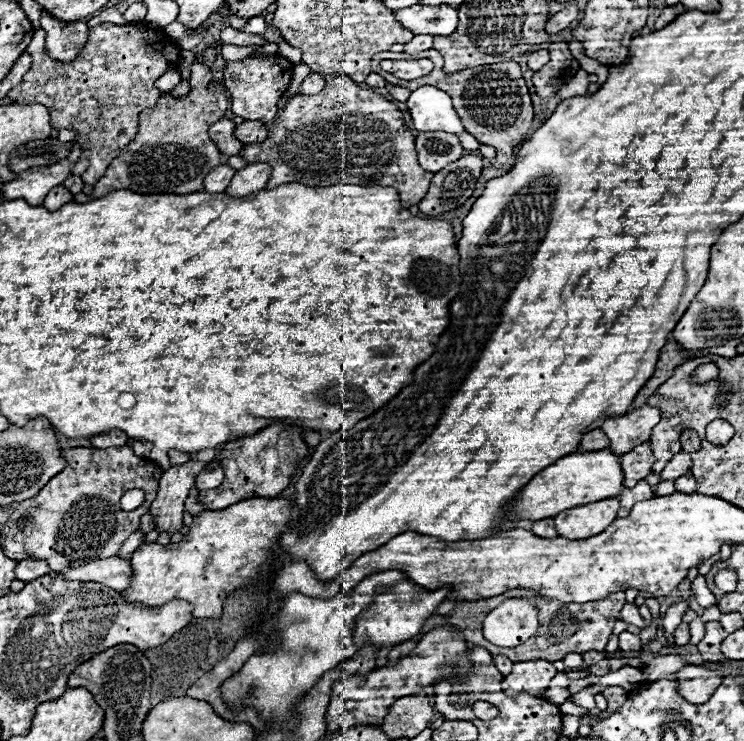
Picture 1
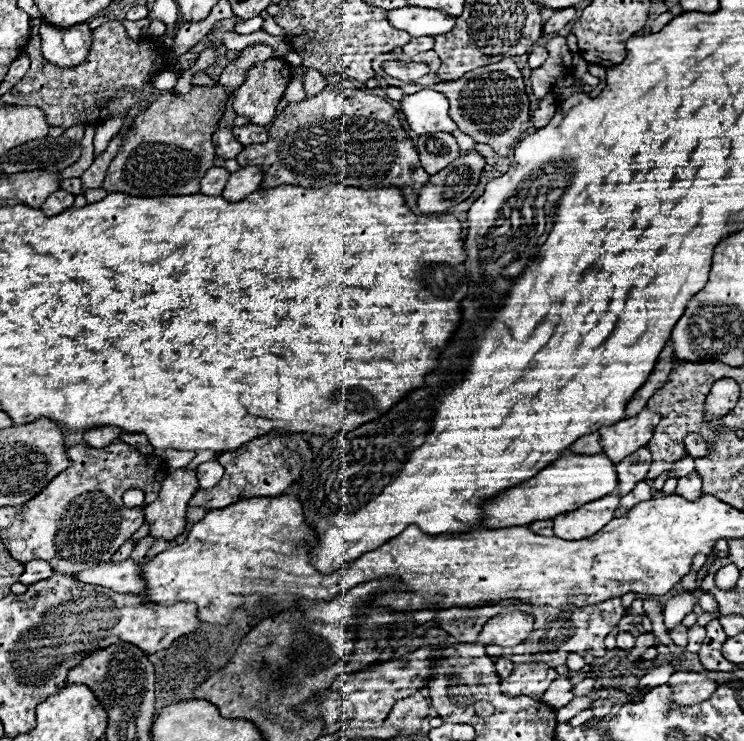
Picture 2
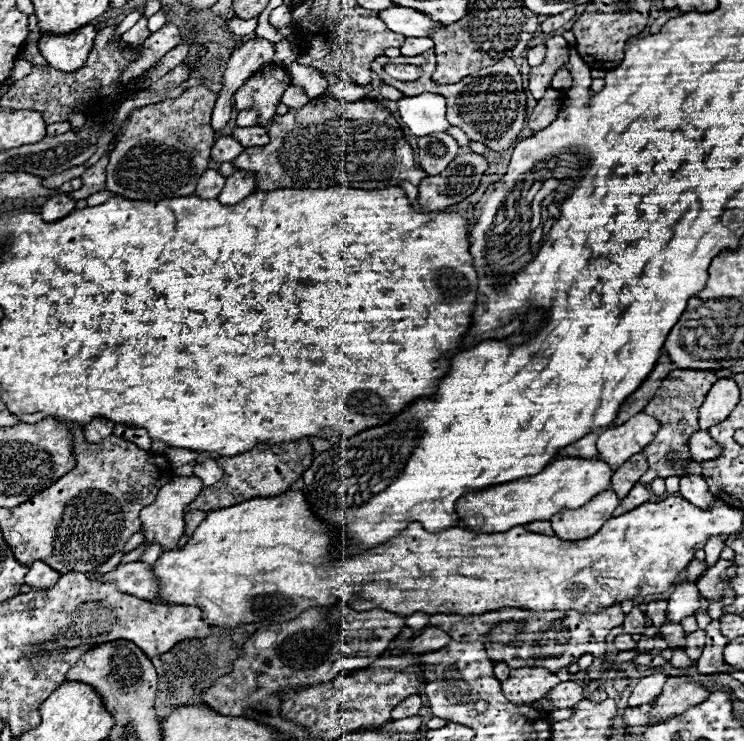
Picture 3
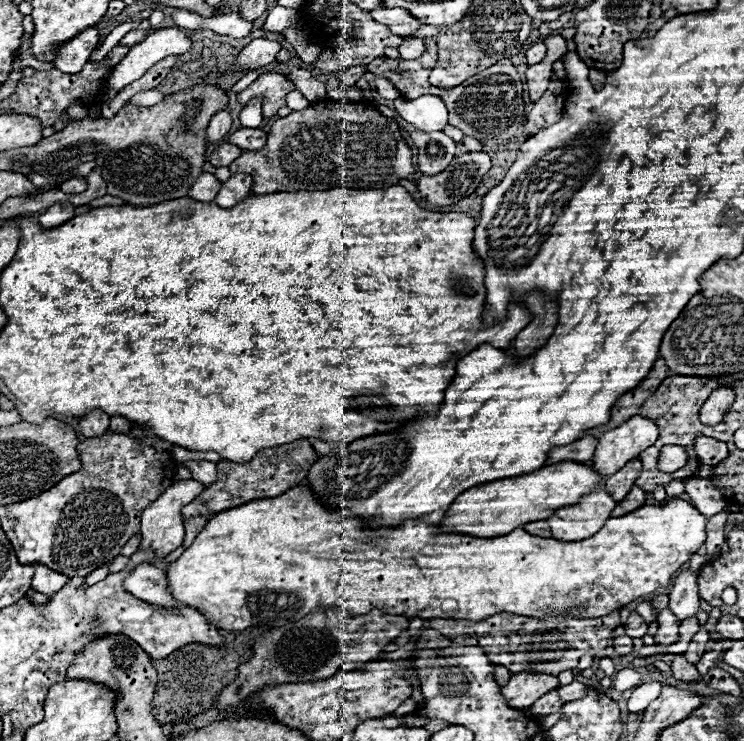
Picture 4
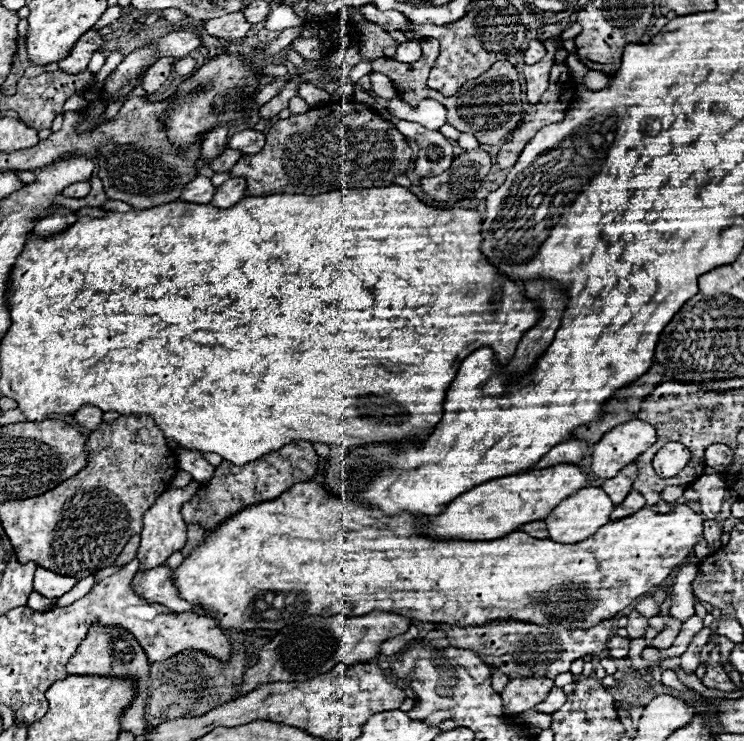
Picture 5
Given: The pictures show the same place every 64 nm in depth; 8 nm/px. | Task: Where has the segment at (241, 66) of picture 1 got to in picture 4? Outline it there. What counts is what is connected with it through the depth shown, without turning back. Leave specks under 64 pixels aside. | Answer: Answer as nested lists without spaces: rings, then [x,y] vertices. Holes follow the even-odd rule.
[[[262,74],[258,76],[246,90],[238,92],[238,100],[240,104],[248,104],[254,96],[264,96],[264,104],[262,104],[262,112],[264,118],[272,118],[282,106],[286,106],[286,96],[288,92],[294,90],[294,84],[280,76],[280,74]]]

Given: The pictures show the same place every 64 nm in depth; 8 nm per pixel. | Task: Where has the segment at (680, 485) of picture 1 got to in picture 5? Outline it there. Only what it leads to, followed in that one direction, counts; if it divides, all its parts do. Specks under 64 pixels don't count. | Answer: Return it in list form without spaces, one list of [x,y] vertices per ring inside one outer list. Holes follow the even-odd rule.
[[[714,472],[708,476],[700,476],[694,484],[690,484],[692,490],[700,494],[700,510],[706,520],[718,520],[720,518],[720,506],[726,492],[726,480],[722,472]]]

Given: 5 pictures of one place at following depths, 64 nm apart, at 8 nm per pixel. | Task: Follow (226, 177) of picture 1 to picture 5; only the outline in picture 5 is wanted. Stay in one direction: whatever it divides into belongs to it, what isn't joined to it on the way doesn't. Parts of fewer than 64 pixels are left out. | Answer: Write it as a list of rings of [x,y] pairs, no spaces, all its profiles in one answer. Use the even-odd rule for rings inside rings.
[[[196,176],[188,186],[184,186],[180,200],[182,202],[192,202],[192,204],[208,204],[214,196],[214,186],[210,178],[206,176]]]

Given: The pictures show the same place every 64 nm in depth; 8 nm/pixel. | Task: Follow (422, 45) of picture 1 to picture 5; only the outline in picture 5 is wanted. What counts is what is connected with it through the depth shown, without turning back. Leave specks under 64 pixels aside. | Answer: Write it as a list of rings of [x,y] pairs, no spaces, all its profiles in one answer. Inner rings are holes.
[[[402,42],[402,44],[396,48],[396,54],[392,56],[392,60],[404,62],[404,64],[412,64],[412,62],[420,60],[420,56],[422,56],[420,42]]]

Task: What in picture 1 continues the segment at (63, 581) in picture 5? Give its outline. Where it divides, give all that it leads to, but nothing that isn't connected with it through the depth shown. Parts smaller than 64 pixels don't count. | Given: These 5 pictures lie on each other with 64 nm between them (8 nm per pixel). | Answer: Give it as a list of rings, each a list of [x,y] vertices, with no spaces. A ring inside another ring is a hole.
[[[22,560],[16,566],[16,580],[32,582],[44,574],[50,574],[50,568],[44,560]]]

